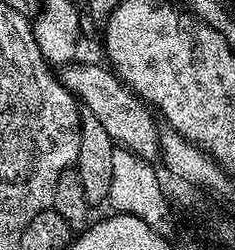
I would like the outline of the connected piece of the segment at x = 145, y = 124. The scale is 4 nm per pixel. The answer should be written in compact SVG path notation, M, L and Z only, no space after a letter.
M70 63L59 73L59 80L68 93L73 94L87 112L95 115L99 123L103 123L107 135L111 135L111 139L120 148L129 149L136 157L150 163L156 162L157 153L159 157L163 149L163 137L161 141L157 127L153 123L154 114L150 112L148 106L136 93L132 93L127 86L121 84L113 70L104 64L101 64L102 66L77 64Z

